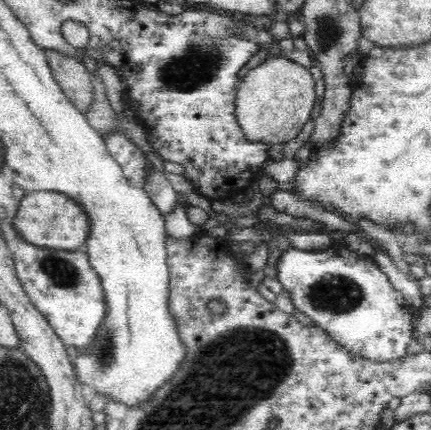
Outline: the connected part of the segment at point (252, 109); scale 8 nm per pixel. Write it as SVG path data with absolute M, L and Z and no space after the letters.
M270 55L260 65L258 64L257 67L249 69L245 73L241 85L239 85L235 101L235 115L237 116L237 120L239 120L239 124L241 124L241 128L247 132L247 138L267 142L272 145L288 142L297 137L299 133L303 133L305 127L307 127L307 123L309 123L311 113L315 109L315 103L317 103L316 82L318 80L311 75L310 69L280 55Z

